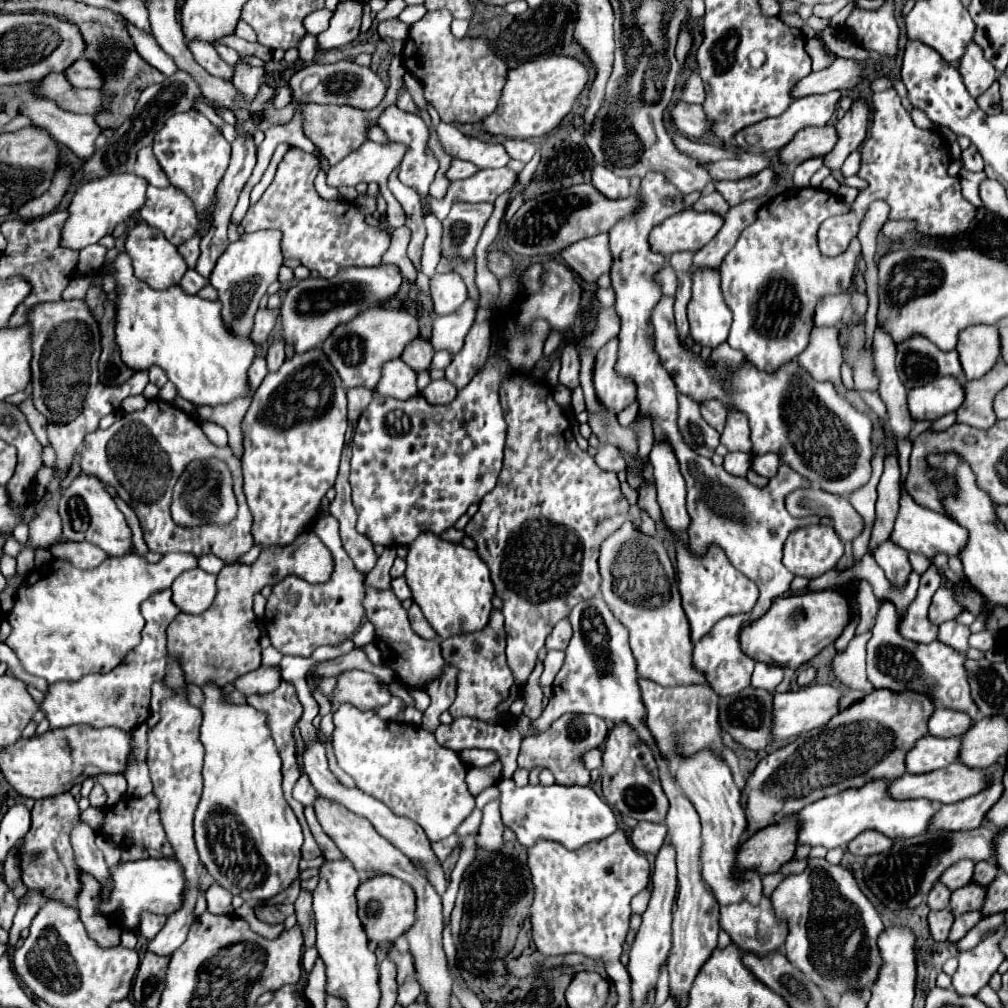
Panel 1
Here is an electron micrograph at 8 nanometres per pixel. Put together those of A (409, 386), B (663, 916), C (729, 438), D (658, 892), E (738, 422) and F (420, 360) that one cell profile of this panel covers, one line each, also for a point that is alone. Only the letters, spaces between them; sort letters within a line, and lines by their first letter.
A
B D
C E
F

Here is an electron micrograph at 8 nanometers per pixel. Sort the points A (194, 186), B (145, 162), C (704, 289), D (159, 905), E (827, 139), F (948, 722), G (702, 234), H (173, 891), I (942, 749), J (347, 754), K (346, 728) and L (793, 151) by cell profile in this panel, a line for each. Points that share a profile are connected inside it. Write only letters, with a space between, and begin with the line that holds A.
A
B
C
D H
E L
F
G
I
J K

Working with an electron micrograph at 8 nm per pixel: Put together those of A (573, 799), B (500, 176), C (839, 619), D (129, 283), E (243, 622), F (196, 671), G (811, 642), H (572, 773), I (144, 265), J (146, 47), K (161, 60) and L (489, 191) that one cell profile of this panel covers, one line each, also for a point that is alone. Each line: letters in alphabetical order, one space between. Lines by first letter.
A
B L
C G
D
E F
H
I
J K

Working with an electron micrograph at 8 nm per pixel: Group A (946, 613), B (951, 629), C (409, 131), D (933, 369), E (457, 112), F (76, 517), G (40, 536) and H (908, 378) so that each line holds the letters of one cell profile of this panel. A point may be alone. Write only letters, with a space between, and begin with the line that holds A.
A
B
C
D H
E
F
G

